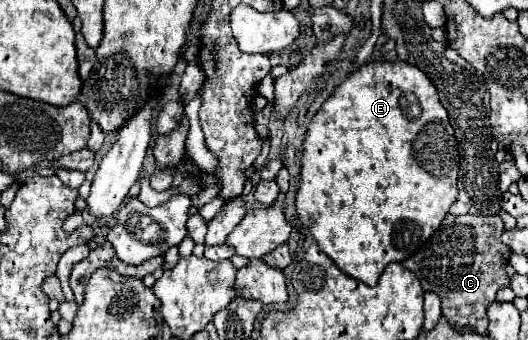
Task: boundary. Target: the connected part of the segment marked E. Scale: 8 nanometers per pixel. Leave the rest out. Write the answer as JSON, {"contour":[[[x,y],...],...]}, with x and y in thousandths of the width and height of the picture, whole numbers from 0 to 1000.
{"contour":[[[699,179],[631,268],[585,362],[563,632],[650,803],[706,844],[737,774],[786,750],[835,662],[866,585],[866,515],[869,444],[858,374],[813,226],[763,179]]]}

